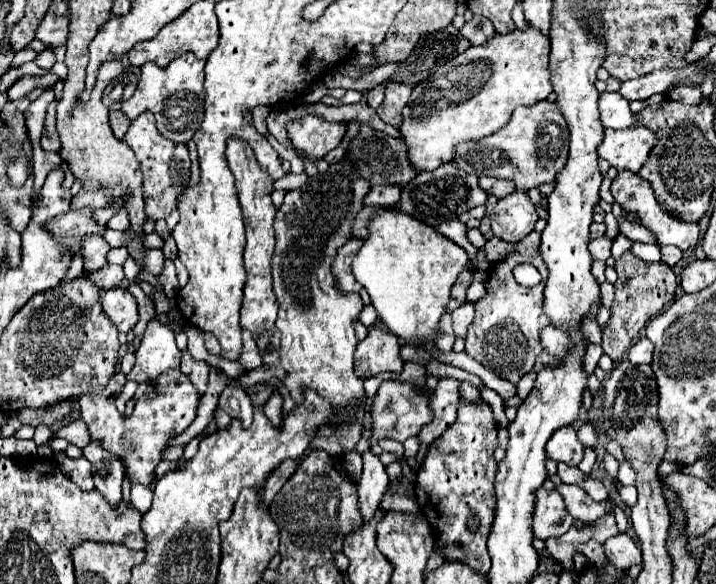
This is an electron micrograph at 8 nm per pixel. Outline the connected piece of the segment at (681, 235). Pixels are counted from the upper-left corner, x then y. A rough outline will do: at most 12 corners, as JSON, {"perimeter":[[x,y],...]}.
{"perimeter":[[619,172],[611,194],[623,210],[681,250],[697,246],[699,224],[667,214],[651,186]]}

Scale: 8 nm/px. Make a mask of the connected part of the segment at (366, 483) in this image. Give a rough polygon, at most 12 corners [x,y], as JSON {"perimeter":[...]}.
{"perimeter":[[373,452],[363,454],[359,510],[369,522],[389,484]]}

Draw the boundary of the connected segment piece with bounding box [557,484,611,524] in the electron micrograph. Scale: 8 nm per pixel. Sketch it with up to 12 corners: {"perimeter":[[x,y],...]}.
{"perimeter":[[561,484],[569,514],[591,524],[611,510],[607,500],[597,504],[577,486]]}

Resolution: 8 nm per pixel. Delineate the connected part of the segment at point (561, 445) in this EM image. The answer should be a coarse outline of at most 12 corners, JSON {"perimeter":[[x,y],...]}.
{"perimeter":[[571,426],[555,430],[547,458],[577,466],[583,444]]}

